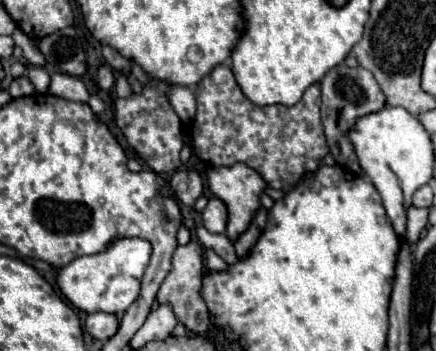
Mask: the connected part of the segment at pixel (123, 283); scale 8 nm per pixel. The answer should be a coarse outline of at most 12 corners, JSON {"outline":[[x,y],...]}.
{"outline":[[116,238],[62,266],[56,284],[84,312],[122,314],[152,246]]}

